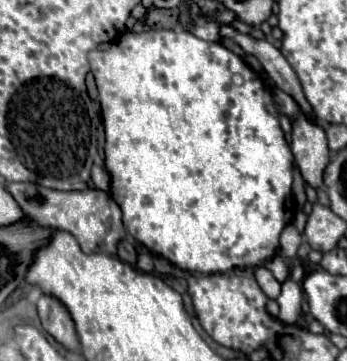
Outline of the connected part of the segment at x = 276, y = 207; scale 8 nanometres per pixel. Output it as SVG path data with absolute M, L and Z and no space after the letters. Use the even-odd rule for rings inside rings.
M145 31L145 33L123 33L107 51L89 53L91 71L101 91L99 103L105 125L105 169L111 175L111 197L123 211L125 229L143 243L151 253L169 259L173 265L185 271L199 273L227 273L235 267L259 267L277 253L279 235L291 219L291 183L293 183L293 153L279 127L277 109L271 93L263 87L261 79L253 75L233 51L221 43L207 43L187 31ZM233 75L241 75L243 83L235 85Z

